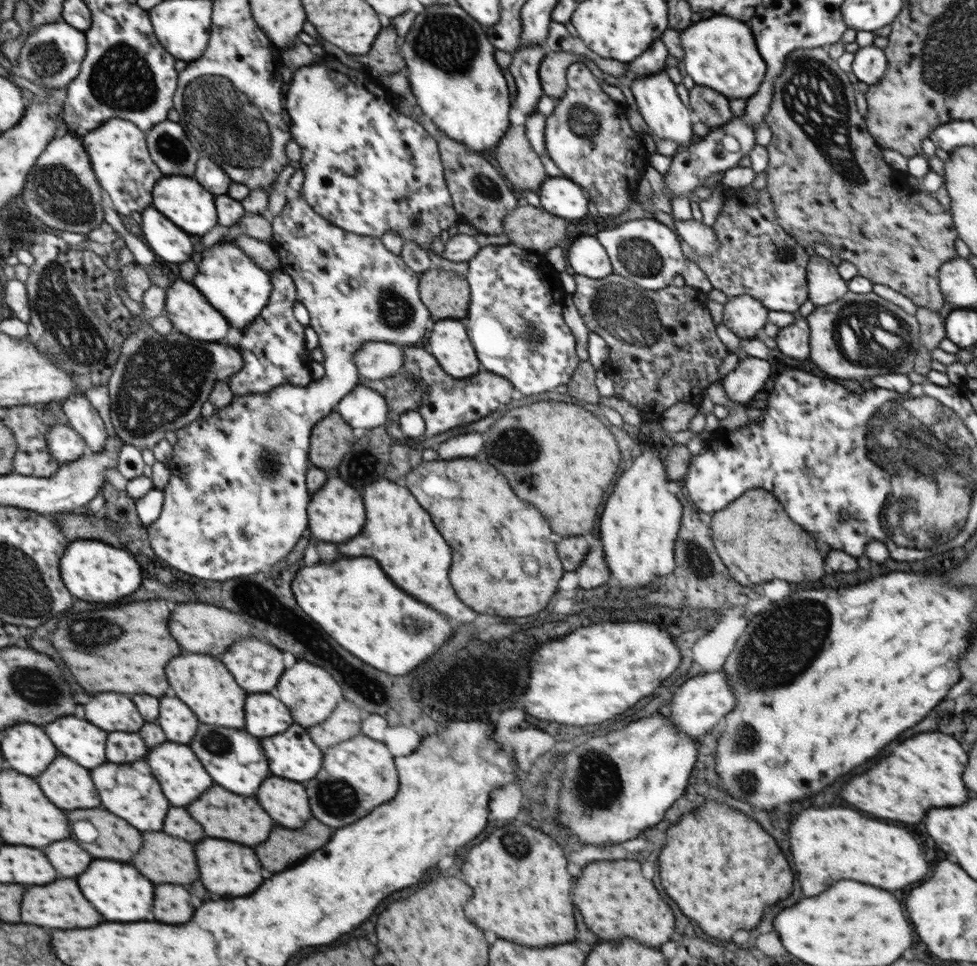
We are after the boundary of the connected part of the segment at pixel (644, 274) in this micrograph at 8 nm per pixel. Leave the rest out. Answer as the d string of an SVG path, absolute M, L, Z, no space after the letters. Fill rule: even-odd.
M640 218L623 222L614 230L602 230L596 234L612 260L613 274L629 278L647 290L660 290L673 284L674 276L684 276L689 259L682 253L678 233L662 220Z

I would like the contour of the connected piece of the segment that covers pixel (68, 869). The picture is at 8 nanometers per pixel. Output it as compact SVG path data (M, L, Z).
M72 840L54 842L54 846L46 848L46 854L50 854L50 862L58 866L58 874L64 874L64 878L76 878L92 862L90 854Z

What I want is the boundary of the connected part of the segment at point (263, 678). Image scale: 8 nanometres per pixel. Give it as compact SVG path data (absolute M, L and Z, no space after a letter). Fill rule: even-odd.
M242 637L242 642L234 641L222 662L234 670L234 678L250 692L270 692L284 672L282 652L258 638Z

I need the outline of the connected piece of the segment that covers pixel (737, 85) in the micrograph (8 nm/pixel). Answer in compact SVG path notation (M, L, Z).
M714 14L682 30L680 38L685 52L684 68L696 85L710 87L729 99L743 98L745 101L758 91L767 66L748 22Z

